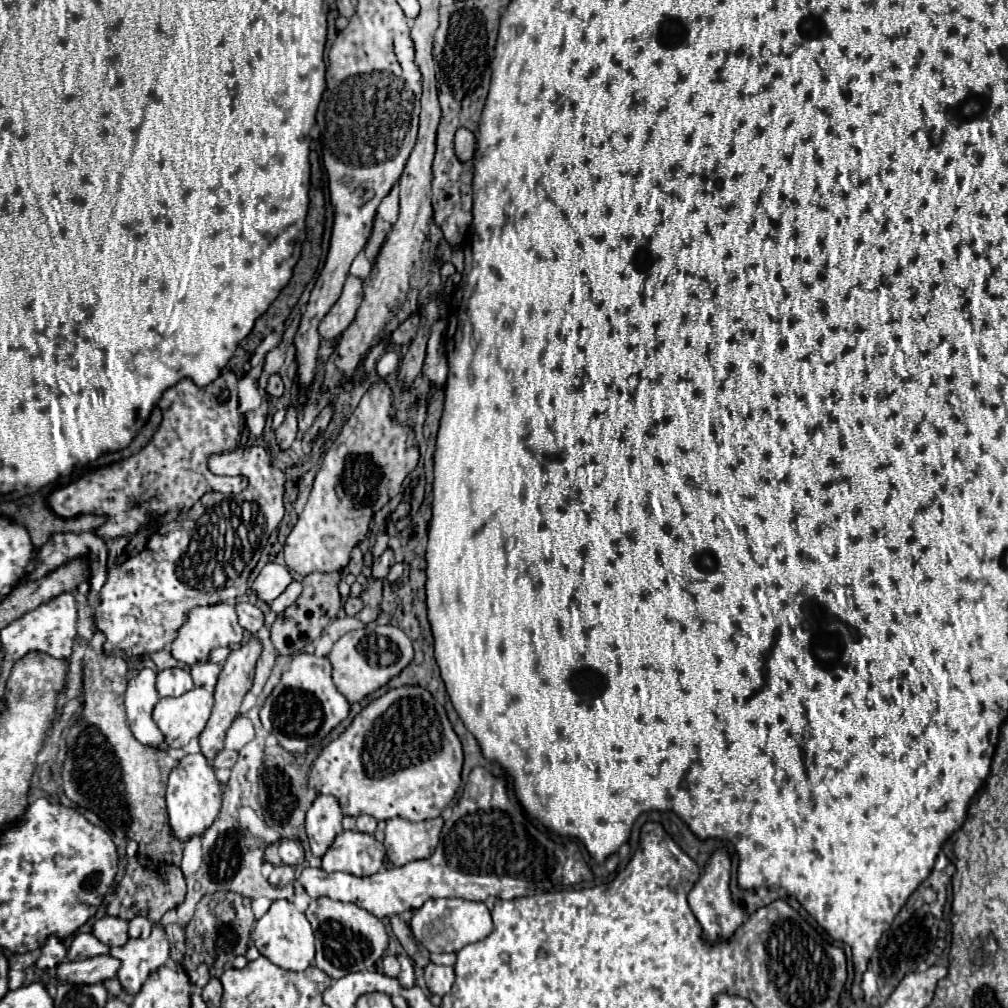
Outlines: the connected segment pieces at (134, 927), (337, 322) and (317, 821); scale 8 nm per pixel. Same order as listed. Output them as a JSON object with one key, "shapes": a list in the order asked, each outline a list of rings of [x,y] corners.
{"shapes":[[[[136,916],[128,922],[128,934],[130,938],[148,938],[150,936],[150,930],[152,930],[152,922],[144,916]]],[[[348,276],[342,296],[320,322],[320,336],[324,340],[336,340],[352,324],[360,302],[362,302],[362,280],[356,276]]],[[[318,794],[306,812],[306,834],[314,856],[322,856],[326,846],[342,832],[342,812],[334,796]]]]}

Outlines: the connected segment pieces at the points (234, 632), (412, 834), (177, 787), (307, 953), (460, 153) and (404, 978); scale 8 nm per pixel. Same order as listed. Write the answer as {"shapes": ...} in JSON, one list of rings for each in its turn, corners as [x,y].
{"shapes":[[[[218,604],[218,606],[204,606],[194,608],[188,614],[186,624],[180,628],[176,640],[172,642],[172,656],[186,664],[198,664],[208,662],[208,656],[214,648],[220,646],[232,646],[243,640],[244,629],[239,625],[236,610],[232,604]]],[[[392,818],[386,822],[386,856],[394,866],[404,866],[414,860],[430,858],[440,840],[444,820],[432,818],[422,822],[408,822]]],[[[202,754],[184,756],[180,764],[172,770],[168,790],[166,790],[166,806],[168,806],[170,832],[180,842],[188,842],[194,836],[202,836],[212,826],[222,806],[222,794],[220,794],[214,768],[208,766]]],[[[276,900],[270,910],[256,922],[252,932],[252,942],[272,964],[284,970],[306,970],[314,962],[314,934],[310,922],[302,912],[298,912],[288,900]]],[[[458,128],[456,130],[456,138],[454,138],[454,150],[456,150],[456,158],[460,162],[468,162],[474,156],[476,150],[476,138],[470,130],[466,128]]],[[[398,954],[396,958],[398,958],[400,964],[402,964],[402,970],[400,970],[400,974],[398,974],[398,980],[402,982],[402,986],[414,986],[414,968],[412,968],[410,958],[404,956],[404,954]]]]}

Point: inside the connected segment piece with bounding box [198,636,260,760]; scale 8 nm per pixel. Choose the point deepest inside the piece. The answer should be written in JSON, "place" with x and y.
{"place":[235,680]}

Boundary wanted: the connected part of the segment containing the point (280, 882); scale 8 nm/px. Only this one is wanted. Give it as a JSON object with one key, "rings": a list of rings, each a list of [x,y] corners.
{"rings":[[[276,866],[268,878],[268,882],[274,888],[282,888],[294,880],[294,868],[292,866]]]}

